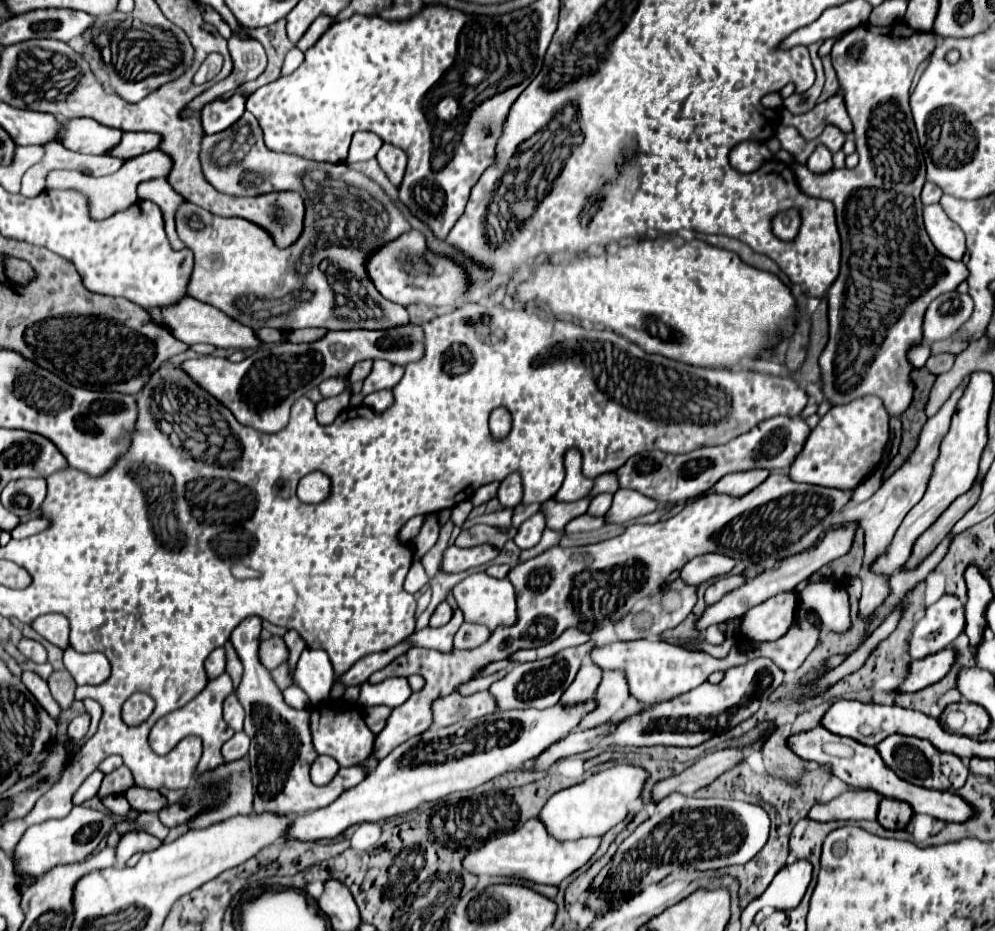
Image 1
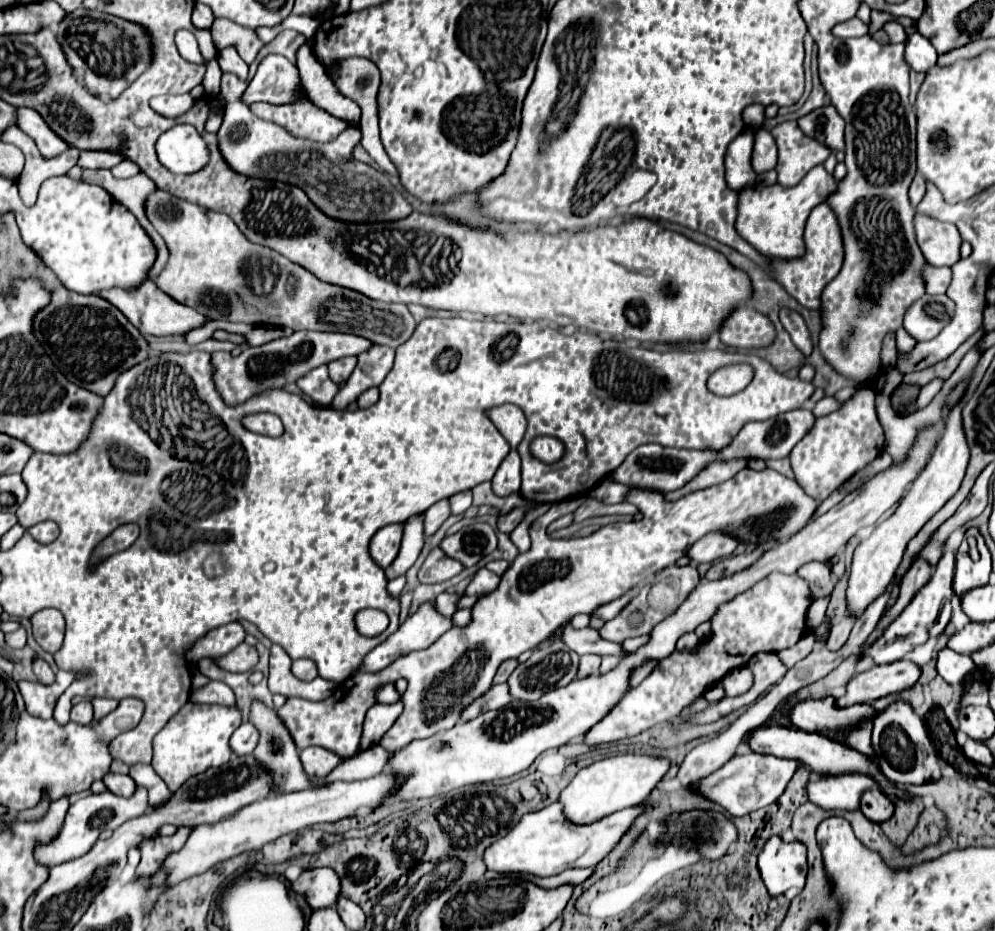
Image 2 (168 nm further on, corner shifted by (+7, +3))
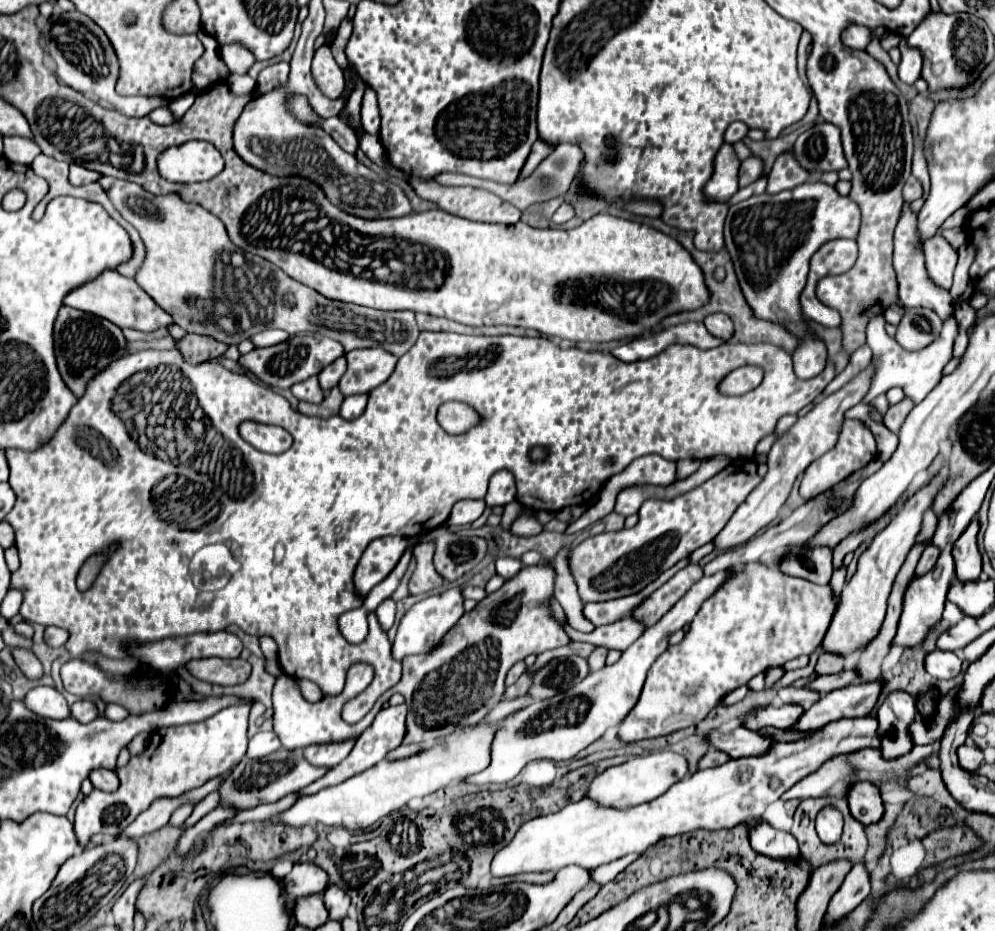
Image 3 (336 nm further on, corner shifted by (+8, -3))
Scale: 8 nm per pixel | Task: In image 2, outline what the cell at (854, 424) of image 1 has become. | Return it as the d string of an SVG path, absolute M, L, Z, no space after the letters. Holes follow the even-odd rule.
M857 387L853 397L843 401L841 407L825 417L819 417L813 425L813 431L793 447L789 459L795 473L795 481L805 489L807 495L825 501L841 483L851 479L857 471L869 465L883 451L883 427L877 419L875 409L877 391L871 387Z

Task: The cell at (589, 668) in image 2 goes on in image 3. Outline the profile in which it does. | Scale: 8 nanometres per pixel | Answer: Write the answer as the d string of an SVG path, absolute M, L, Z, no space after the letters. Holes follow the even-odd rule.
M596 647L590 657L588 657L588 663L590 663L590 669L592 671L598 671L604 667L604 661L606 661L606 655L608 655L608 649L606 647Z

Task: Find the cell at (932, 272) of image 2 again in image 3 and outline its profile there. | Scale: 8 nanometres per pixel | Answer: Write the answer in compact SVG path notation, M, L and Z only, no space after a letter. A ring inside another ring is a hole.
M904 203L902 207L902 213L900 213L900 219L898 219L898 225L896 225L896 233L894 233L894 271L896 271L896 277L898 277L898 297L900 297L900 303L908 309L908 307L928 307L928 309L934 309L934 313L946 321L946 317L950 317L954 313L954 305L952 305L952 297L948 291L936 287L926 271L924 271L924 255L922 251L916 251L918 245L918 235L914 233L916 231L916 213L910 209L910 203Z

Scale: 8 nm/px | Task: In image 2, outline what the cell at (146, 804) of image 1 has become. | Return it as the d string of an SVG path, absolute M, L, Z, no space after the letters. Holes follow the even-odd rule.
M107 773L107 775L103 777L103 781L105 781L107 789L109 789L111 793L119 795L119 797L129 797L129 795L133 795L133 791L137 789L135 781L133 781L129 775L115 775L115 773Z

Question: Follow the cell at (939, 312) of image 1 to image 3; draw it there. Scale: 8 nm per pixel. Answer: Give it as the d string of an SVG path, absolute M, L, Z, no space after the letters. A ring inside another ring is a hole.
M906 309L898 331L896 341L906 351L920 351L928 347L940 335L942 321L930 309Z

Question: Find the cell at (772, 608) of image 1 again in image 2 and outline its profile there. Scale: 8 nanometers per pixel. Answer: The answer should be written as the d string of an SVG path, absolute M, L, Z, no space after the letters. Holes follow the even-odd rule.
M767 575L755 587L725 603L713 615L713 633L705 643L693 651L673 651L661 659L653 673L641 681L641 685L629 689L617 707L613 707L605 719L601 719L591 727L589 733L585 733L583 743L587 747L595 747L601 743L633 737L653 725L673 721L689 703L699 699L711 683L717 683L731 669L743 667L755 653L777 653L795 645L805 633L805 615L811 603L813 593L807 581L803 581L799 575Z

